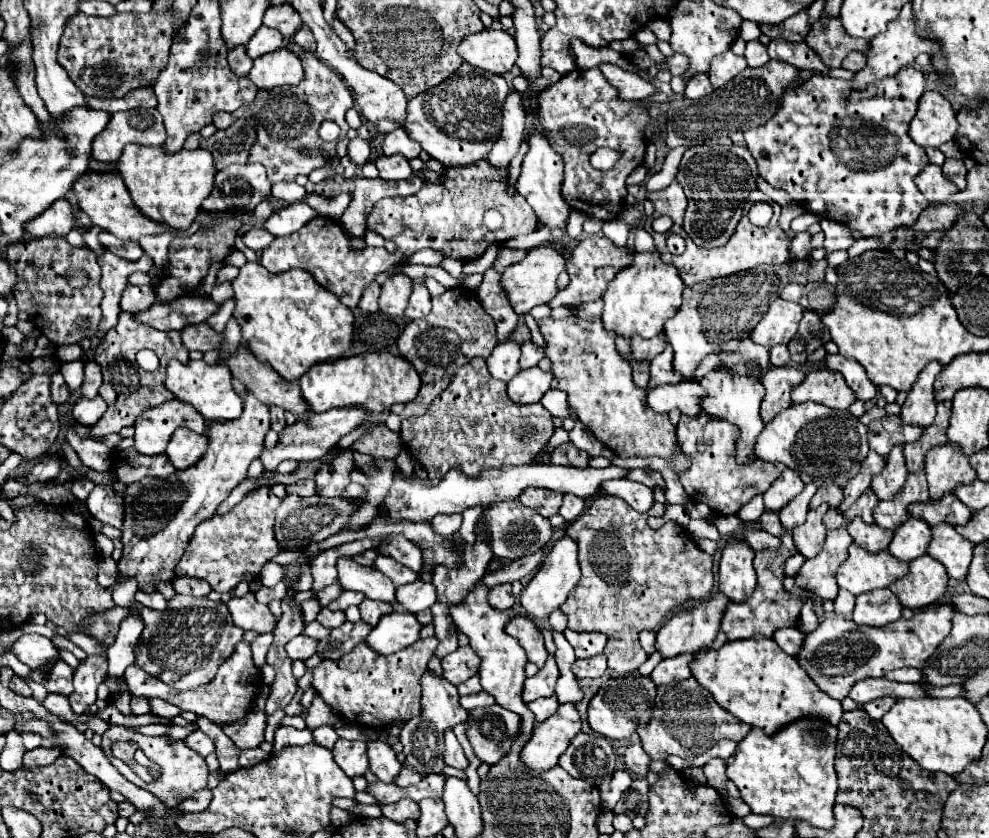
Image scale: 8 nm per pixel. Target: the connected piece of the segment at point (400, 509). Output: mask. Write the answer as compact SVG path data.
M531 463L521 467L503 467L503 469L489 469L483 471L479 477L471 479L465 477L461 471L451 469L437 487L423 487L421 483L407 483L399 475L395 477L387 497L383 499L383 507L389 509L387 517L391 519L407 519L407 521L431 521L437 513L461 513L467 507L473 507L477 503L491 505L493 501L513 501L517 499L527 487L547 487L559 493L573 493L579 497L591 497L601 489L601 483L607 479L619 479L625 477L625 469L609 465L605 469L575 469L575 467L557 467L557 465L545 465L545 463Z

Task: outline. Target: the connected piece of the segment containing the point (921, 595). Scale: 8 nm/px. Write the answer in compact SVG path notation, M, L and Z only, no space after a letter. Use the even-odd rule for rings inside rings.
M923 555L911 561L909 575L891 583L889 589L897 595L903 607L923 609L943 599L947 581L949 581L947 569L929 555Z

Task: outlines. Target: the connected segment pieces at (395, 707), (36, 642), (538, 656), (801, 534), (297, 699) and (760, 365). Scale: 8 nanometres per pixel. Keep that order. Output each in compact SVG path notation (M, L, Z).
M427 637L395 655L383 657L375 653L367 643L359 643L359 647L343 655L339 661L321 661L313 669L313 687L323 697L323 701L345 721L361 723L363 727L371 729L381 729L395 719L409 721L421 713L419 681L423 677L423 671L427 671L427 663L437 645L437 637Z
M39 633L23 635L21 639L15 641L11 651L31 669L39 669L47 663L59 661L59 649L51 643L51 639L47 639Z
M517 615L515 619L511 619L505 625L505 631L509 635L515 635L521 643L521 647L527 653L527 661L535 663L539 669L543 667L543 663L547 661L547 649L543 645L543 635L541 631L535 627L535 623L529 617Z
M825 503L817 509L811 509L807 513L807 521L801 527L793 529L795 547L805 559L813 559L823 549L825 533L827 533L823 527L823 517L825 517L827 509L829 509L829 505L825 505Z
M298 687L297 692L295 694L295 697L292 699L291 703L285 707L284 711L286 715L290 716L299 716L303 712L304 708L301 705L301 697L303 695L304 691Z
M747 339L747 341L743 341L743 345L737 351L715 353L715 355L705 357L695 371L695 379L699 381L705 373L715 369L719 363L727 365L727 367L735 367L735 371L739 371L741 375L757 377L761 371L769 369L769 349Z

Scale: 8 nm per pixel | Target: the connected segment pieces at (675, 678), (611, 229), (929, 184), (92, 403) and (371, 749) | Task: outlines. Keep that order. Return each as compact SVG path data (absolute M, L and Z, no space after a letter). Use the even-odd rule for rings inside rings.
M679 655L679 657L671 657L671 659L663 659L651 673L651 679L655 685L671 685L671 683L679 683L683 679L691 677L689 671L689 661L693 659L693 655Z
M607 221L603 224L602 232L617 245L624 247L627 244L629 225L624 221Z
M927 165L917 175L917 187L929 202L963 201L963 191L959 191L951 181L947 181L941 173L941 167L937 165Z
M99 395L95 399L79 399L73 405L73 417L75 417L75 421L79 421L83 425L95 425L101 419L101 415L105 413L105 409L107 409L107 403Z
M367 741L367 755L369 769L377 775L377 779L383 783L393 783L401 769L401 763L395 759L395 751L385 741Z

